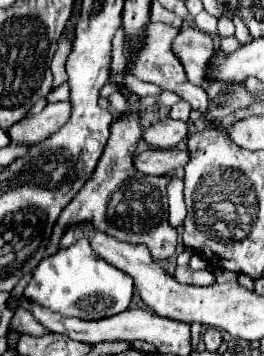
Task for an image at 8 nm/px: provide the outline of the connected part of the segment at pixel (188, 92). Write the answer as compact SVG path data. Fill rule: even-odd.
M150 24L146 26L146 38L144 38L144 46L142 50L138 52L136 60L134 60L134 68L132 68L132 74L138 76L140 80L144 82L152 82L156 86L160 86L162 90L168 90L168 92L174 92L178 94L180 98L184 98L186 102L190 102L192 108L200 110L200 112L206 112L208 108L208 98L206 98L206 92L202 92L202 88L190 84L190 80L186 78L186 72L184 72L184 66L182 62L178 60L178 56L174 56L172 52L172 42L174 38L178 36L178 28L170 26L170 24Z

